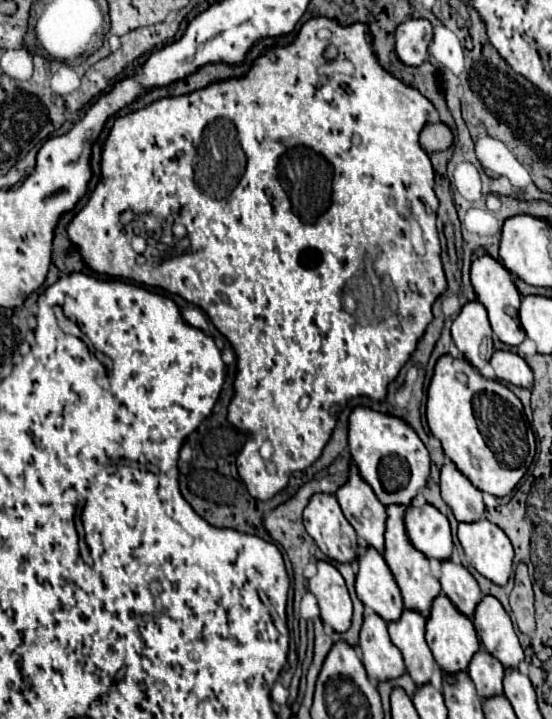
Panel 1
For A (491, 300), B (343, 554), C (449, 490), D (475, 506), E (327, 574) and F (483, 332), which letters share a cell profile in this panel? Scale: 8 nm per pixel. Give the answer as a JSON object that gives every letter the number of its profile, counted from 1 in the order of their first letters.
{"A":1,"B":2,"C":3,"D":3,"E":4,"F":5}

